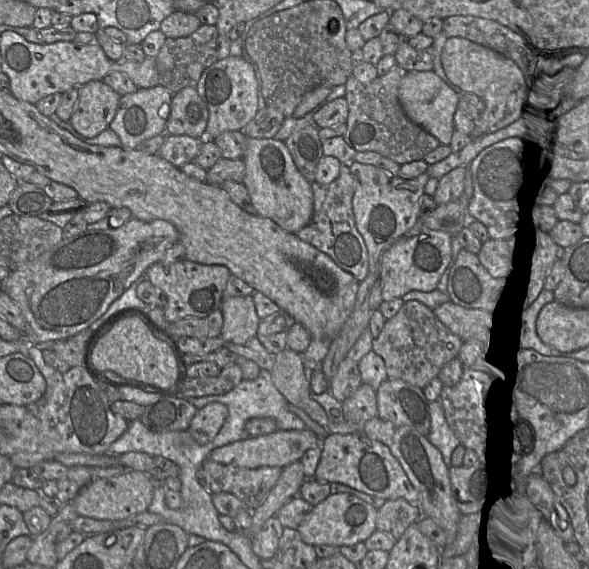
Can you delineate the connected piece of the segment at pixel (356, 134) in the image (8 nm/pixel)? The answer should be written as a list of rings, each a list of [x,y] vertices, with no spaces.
[[[399,65],[370,83],[361,83],[351,75],[346,82],[345,99],[348,106],[345,143],[357,152],[377,152],[399,165],[423,160],[440,142],[406,116],[398,99],[400,81],[407,71]]]

